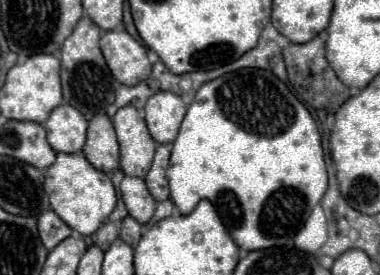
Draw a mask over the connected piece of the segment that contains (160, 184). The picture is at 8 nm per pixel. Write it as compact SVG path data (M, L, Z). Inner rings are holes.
M158 145L156 155L152 161L152 167L146 175L146 187L150 195L156 201L166 201L170 199L168 191L168 179L166 179L166 169L168 169L168 159L170 159L170 147L168 145Z

